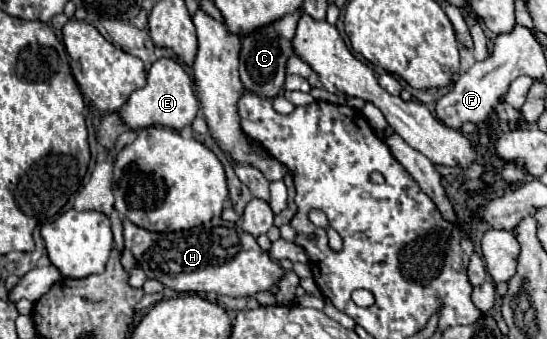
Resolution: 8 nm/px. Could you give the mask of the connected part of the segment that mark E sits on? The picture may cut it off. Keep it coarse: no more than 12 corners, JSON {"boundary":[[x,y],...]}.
{"boundary":[[158,58],[120,116],[132,130],[194,122],[192,78]]}

